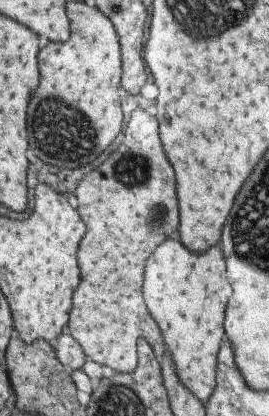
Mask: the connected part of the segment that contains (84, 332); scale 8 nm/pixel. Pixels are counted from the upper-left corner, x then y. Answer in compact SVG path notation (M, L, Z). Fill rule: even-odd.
M133 111L125 129L123 129L123 139L121 143L109 153L109 157L97 165L97 177L95 177L95 169L91 169L87 175L75 188L74 195L77 199L77 213L81 218L81 221L85 224L85 235L81 237L79 241L79 249L77 249L77 263L79 263L79 271L81 271L81 281L77 285L77 289L73 291L73 297L71 297L71 309L69 310L67 327L69 327L69 333L71 337L77 341L79 347L83 350L85 357L99 365L107 365L111 367L113 371L117 373L133 373L135 366L137 365L136 347L141 337L149 343L149 347L153 347L153 353L155 355L161 355L163 353L163 341L159 339L159 329L155 325L155 321L149 317L147 309L145 309L145 303L143 303L143 297L141 297L141 271L143 271L143 265L145 265L145 259L151 255L151 251L161 243L165 241L167 237L173 237L173 233L177 231L177 201L175 201L175 181L173 181L173 171L171 171L171 165L167 161L167 157L163 155L163 149L161 149L161 143L159 143L159 135L157 135L157 121L147 115L145 111Z

